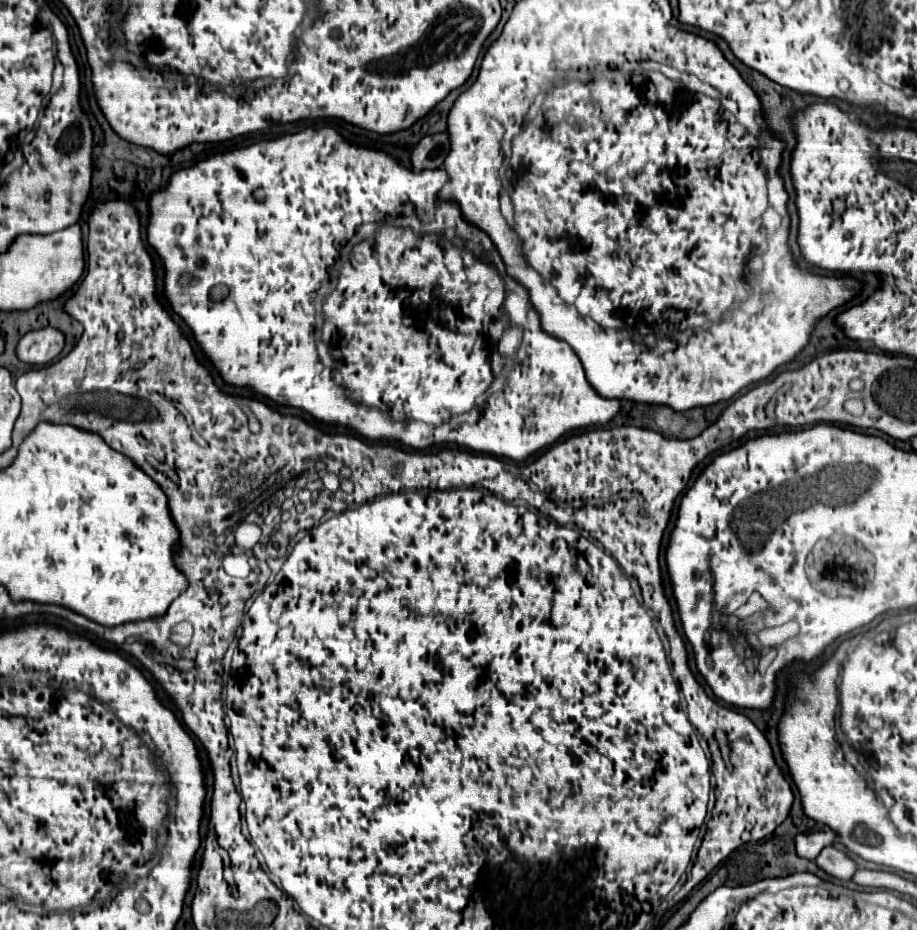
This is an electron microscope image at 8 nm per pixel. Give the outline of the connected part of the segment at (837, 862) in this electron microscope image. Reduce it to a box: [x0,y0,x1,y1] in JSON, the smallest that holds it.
[815,847,859,879]

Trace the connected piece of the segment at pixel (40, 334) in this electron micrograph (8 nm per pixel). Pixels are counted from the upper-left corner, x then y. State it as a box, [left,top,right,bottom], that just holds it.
[17,327,65,365]

